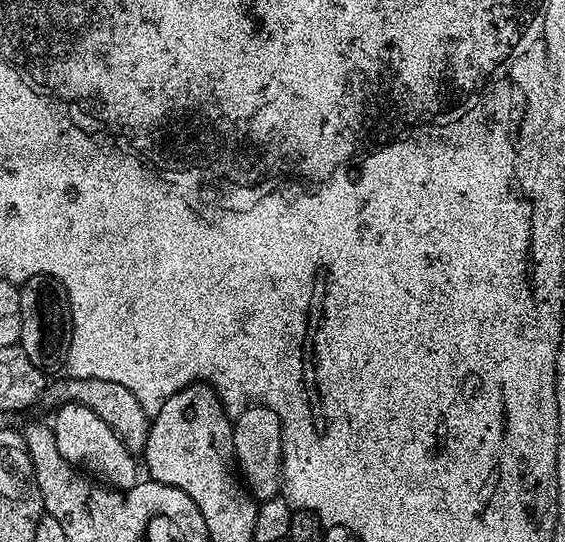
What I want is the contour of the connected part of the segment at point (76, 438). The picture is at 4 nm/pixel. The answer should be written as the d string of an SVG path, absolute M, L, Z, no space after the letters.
M65 402L58 407L53 429L57 440L57 452L76 470L90 476L96 483L116 490L133 488L141 480L141 470L135 467L136 455L130 454L125 444L88 406L79 402Z

